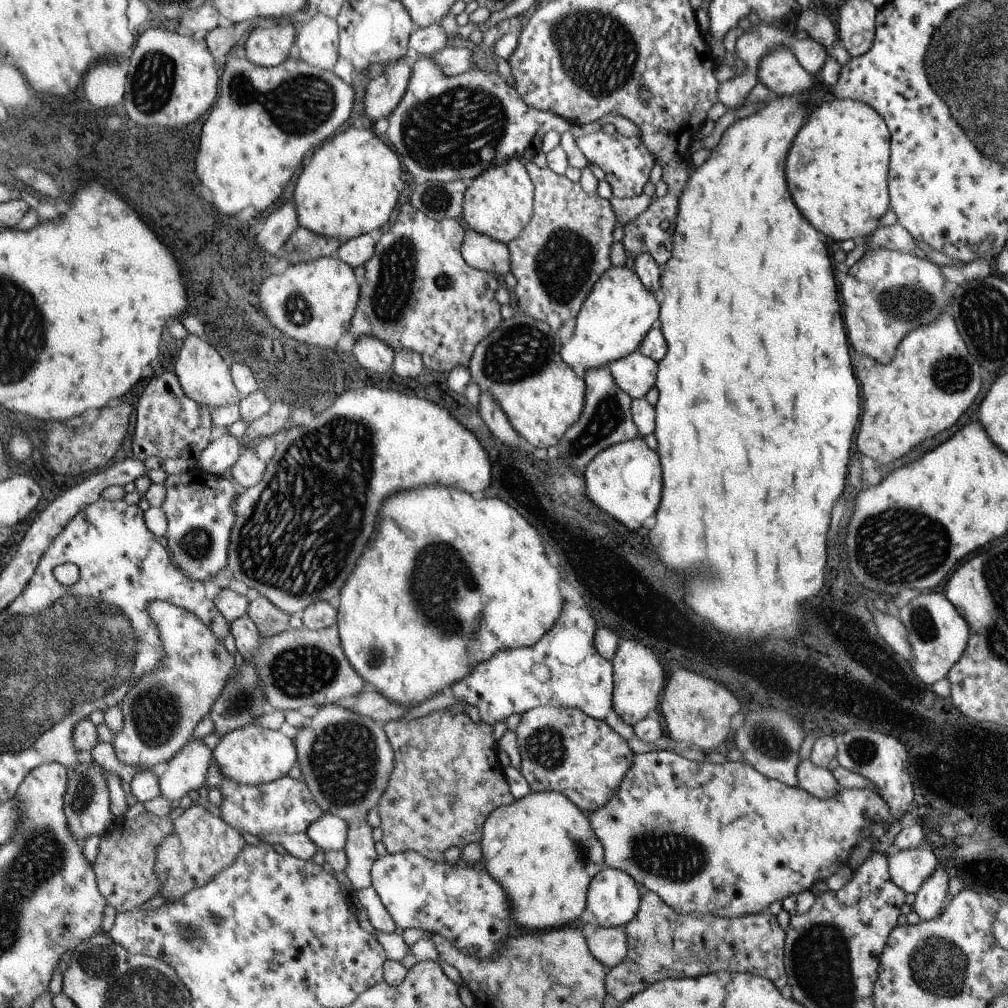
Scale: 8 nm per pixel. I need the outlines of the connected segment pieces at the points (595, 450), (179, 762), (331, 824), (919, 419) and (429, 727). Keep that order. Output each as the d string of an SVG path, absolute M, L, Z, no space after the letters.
M607 367L596 368L596 370L586 373L582 378L586 380L587 384L583 415L564 434L564 437L560 438L557 445L560 452L558 461L579 474L582 474L595 456L606 448L639 437L636 424L632 422L632 416L630 416L630 402L633 399L616 386L610 370Z
M193 739L171 761L157 766L160 797L179 802L192 790L198 791L205 784L213 755L202 739Z
M331 813L324 814L310 829L307 830L307 836L322 851L344 851L350 826L346 820L337 818Z
M947 310L934 322L930 322L928 328L918 326L916 330L910 330L902 338L889 364L879 364L874 358L862 356L856 364L856 374L860 374L860 391L863 392L864 400L863 419L859 434L856 434L856 448L858 454L864 454L882 465L893 463L924 440L934 438L944 430L948 431L973 404L983 382L980 364L968 353L956 322Z
M436 710L422 718L416 714L410 720L391 721L383 724L383 730L395 752L395 771L390 784L378 805L382 823L382 842L387 854L405 853L408 850L422 854L426 859L444 862L445 851L452 846L464 848L472 842L481 842L484 822L502 806L512 805L514 796L504 778L504 770L498 762L493 728L488 724L473 722L465 711L454 714L450 710Z

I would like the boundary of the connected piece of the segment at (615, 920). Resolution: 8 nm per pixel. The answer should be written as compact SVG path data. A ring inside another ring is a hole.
M605 867L604 870L594 879L587 894L587 909L592 912L596 924L606 928L624 928L624 924L634 921L634 912L638 912L638 886L634 890L634 879L622 870Z

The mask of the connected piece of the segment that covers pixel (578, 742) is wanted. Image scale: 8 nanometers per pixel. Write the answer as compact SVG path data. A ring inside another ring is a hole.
M540 706L522 714L516 728L516 740L522 757L519 772L530 786L530 793L560 792L576 804L584 813L595 813L620 791L623 779L634 765L635 753L627 740L617 734L606 722L591 718L578 708Z

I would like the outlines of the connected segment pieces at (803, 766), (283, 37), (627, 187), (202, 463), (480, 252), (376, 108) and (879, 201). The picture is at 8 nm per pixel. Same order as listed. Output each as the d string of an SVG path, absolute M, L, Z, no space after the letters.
M809 759L799 762L796 776L799 788L820 799L834 798L841 787L830 770L814 766Z
M278 22L272 28L255 28L244 40L246 58L260 64L282 64L290 56L290 50L296 43L296 30L292 22Z
M594 132L576 138L579 154L583 154L592 165L599 166L606 175L606 182L612 187L612 195L617 198L633 198L643 194L649 181L650 172L655 162L648 148L640 142L640 138L625 138L622 134L604 134Z
M224 434L200 454L194 468L220 477L228 476L232 466L238 461L239 446L240 442L232 434Z
M469 229L463 246L463 258L471 267L490 274L506 275L511 272L511 258L507 244L490 240Z
M404 58L388 62L384 66L385 73L366 86L364 114L367 123L372 126L377 121L390 117L399 107L407 93L413 72Z
M838 99L824 102L816 108L808 122L800 128L796 146L788 154L788 186L796 206L816 230L820 230L836 244L845 240L868 237L879 227L880 219L890 209L888 172L890 161L891 135L886 122L874 107L867 103Z

